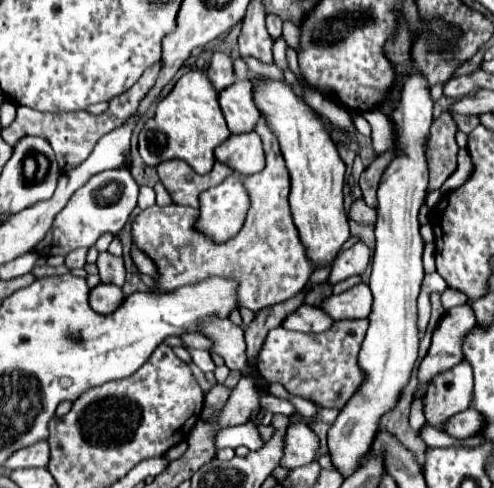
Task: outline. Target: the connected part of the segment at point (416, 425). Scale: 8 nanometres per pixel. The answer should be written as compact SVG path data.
M420 395L420 399L414 403L412 401L412 407L410 407L412 411L410 411L410 427L412 427L412 431L418 435L420 431L422 431L422 427L426 425L426 419L424 419L424 415L422 415L422 395Z

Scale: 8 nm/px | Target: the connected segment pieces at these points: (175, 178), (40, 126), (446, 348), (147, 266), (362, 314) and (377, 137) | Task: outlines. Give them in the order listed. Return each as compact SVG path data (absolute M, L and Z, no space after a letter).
M180 159L164 161L156 167L156 171L162 185L170 193L172 201L178 205L188 205L188 207L198 207L198 195L202 191L216 187L218 183L222 183L226 177L234 173L228 165L216 161L210 173L198 175L188 163Z
M162 61L156 63L156 67L148 67L148 71L144 71L144 75L128 89L124 91L124 95L118 95L116 99L110 99L108 103L108 111L104 111L102 115L90 115L86 111L68 111L68 113L42 113L30 107L18 107L18 115L14 119L14 123L6 129L2 129L2 139L8 145L16 145L18 139L28 137L28 135L36 135L46 139L54 153L56 153L56 161L60 165L60 171L72 171L72 167L78 167L84 159L88 159L88 155L92 153L94 145L98 143L100 137L104 137L108 131L114 131L116 127L124 125L134 113L136 107L140 105L140 99L144 99L144 95L148 95L148 91L154 87L156 83L156 75L160 73Z
M468 303L444 313L432 335L430 351L420 363L420 383L430 383L440 371L448 371L464 359L464 353L460 351L460 339L464 339L464 331L472 331L472 327L476 327L476 315Z
M132 245L132 259L134 259L134 263L136 263L136 267L138 267L140 273L150 275L150 277L158 275L158 273L156 273L156 267L154 267L154 263L152 263L152 259L148 259L148 257L146 257L142 251L138 251L134 245Z
M366 283L354 285L352 289L332 295L322 303L322 309L334 319L366 319L372 307L372 293Z
M372 109L372 111L364 111L362 117L370 123L372 127L372 143L374 143L374 151L380 155L384 151L390 151L390 147L394 145L394 125L390 123L388 115L384 115L380 109Z

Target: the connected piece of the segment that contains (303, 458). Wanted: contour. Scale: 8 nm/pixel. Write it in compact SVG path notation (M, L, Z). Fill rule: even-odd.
M296 423L288 427L284 435L284 455L280 459L280 467L296 469L312 463L316 459L316 449L318 449L316 433L310 431L308 425Z

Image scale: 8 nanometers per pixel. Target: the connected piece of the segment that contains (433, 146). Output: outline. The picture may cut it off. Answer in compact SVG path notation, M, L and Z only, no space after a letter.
M444 113L432 123L430 143L428 143L428 167L430 167L430 187L440 187L456 169L456 151L454 141L456 123L450 113Z

